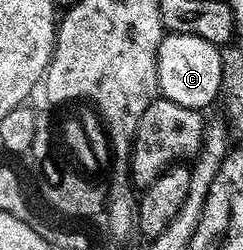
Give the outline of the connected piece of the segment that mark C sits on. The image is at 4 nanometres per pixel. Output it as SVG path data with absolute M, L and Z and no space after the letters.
M190 33L164 34L161 45L157 49L157 81L159 82L159 95L173 101L173 105L185 105L185 109L203 111L214 101L220 98L225 87L223 78L223 51L220 44L205 41L205 37L192 37Z

